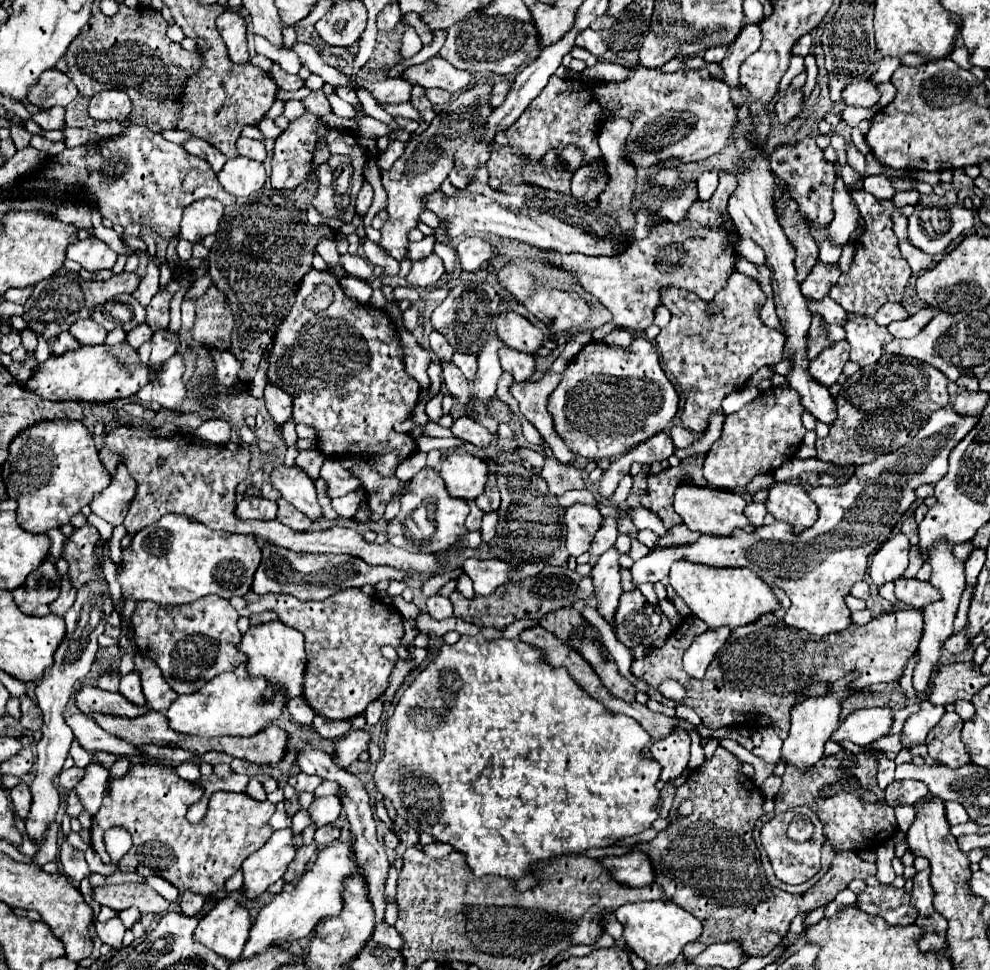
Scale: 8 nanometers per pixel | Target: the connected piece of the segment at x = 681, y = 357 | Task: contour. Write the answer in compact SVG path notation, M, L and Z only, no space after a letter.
M732 272L726 288L722 288L714 302L710 302L718 312L714 316L706 314L706 302L696 294L668 288L664 294L664 306L672 312L670 324L656 336L656 348L664 366L676 378L678 386L686 394L684 412L680 416L688 430L704 432L708 426L708 416L712 410L720 408L720 402L730 392L746 386L748 378L766 364L778 364L784 348L784 334L764 326L758 312L766 300L758 282Z

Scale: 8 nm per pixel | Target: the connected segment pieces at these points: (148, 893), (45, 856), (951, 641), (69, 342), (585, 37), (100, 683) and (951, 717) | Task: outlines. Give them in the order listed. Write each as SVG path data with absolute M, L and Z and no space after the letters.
M100 884L92 886L92 898L100 906L108 906L116 912L136 906L142 914L164 914L170 908L156 890L146 884Z
M54 820L48 825L43 843L41 847L38 848L36 856L32 858L32 862L34 862L36 866L44 866L46 862L56 860L56 854L58 854L58 844L56 844L56 840L58 840L58 832L60 832L60 826L58 826L58 822Z
M962 630L960 634L956 636L950 636L946 642L944 642L944 648L952 654L960 654L966 650L966 644L968 644L968 638L966 638L966 630Z
M62 332L62 334L58 334L58 338L52 344L52 354L58 356L58 354L78 350L78 348L80 348L80 344L74 342L74 338L70 338L70 332Z
M584 30L582 34L578 34L578 38L576 38L576 46L580 46L580 48L584 48L584 50L588 50L590 54L594 54L596 58L602 58L604 54L606 54L606 44L602 42L602 38L600 38L600 34L598 32L594 32L594 30Z
M112 670L104 672L98 680L96 680L96 686L102 688L102 690L112 690L112 692L118 692L118 682L120 682L120 676L114 674Z
M946 712L926 738L928 754L950 768L970 764L970 756L964 748L964 742L960 740L960 730L962 730L960 716L956 712Z

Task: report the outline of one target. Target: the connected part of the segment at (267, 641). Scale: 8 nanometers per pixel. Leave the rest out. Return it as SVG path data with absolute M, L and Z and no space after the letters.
M268 622L260 626L252 626L240 642L240 650L248 656L246 670L250 676L262 676L268 682L264 700L272 700L272 696L282 690L286 698L294 698L302 694L302 674L306 668L306 652L304 638L298 630L284 626L282 622Z

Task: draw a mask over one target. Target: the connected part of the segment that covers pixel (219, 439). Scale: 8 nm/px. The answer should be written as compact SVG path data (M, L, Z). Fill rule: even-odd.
M212 418L206 420L200 428L196 428L196 436L212 442L212 444L226 444L230 440L230 424L224 418Z

